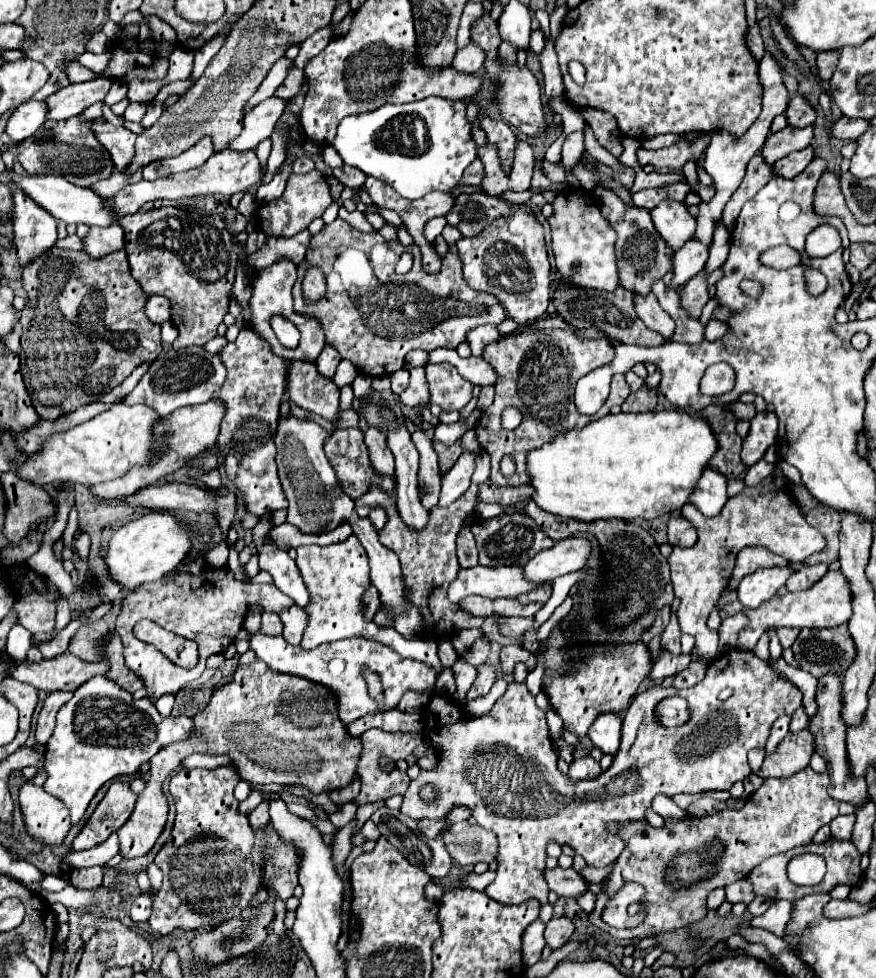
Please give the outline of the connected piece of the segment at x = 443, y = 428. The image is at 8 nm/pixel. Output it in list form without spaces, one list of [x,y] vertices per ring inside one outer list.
[[[441,423],[441,425],[437,425],[435,427],[435,439],[437,441],[441,441],[441,443],[445,443],[445,445],[451,445],[455,439],[459,439],[461,435],[465,433],[465,427],[463,427],[463,423],[453,423],[453,425],[445,425],[445,423]]]

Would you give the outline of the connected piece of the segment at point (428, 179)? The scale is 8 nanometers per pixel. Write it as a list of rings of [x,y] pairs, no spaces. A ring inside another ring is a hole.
[[[427,97],[423,101],[401,105],[387,103],[369,113],[343,117],[337,125],[331,147],[341,155],[345,165],[357,167],[365,175],[389,183],[399,195],[407,199],[419,199],[429,191],[451,191],[459,183],[465,167],[471,165],[471,161],[477,157],[477,145],[471,139],[471,125],[465,117],[465,103],[443,97]]]

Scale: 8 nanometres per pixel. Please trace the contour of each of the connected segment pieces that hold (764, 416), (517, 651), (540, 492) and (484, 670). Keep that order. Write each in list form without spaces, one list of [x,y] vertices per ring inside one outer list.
[[[769,411],[757,413],[751,419],[751,429],[749,429],[747,437],[743,439],[741,461],[745,465],[757,463],[775,441],[777,441],[777,417],[775,417],[775,413],[769,413]]]
[[[513,643],[513,645],[507,645],[501,649],[501,665],[499,667],[503,671],[513,671],[515,663],[519,663],[519,661],[523,661],[529,667],[529,671],[535,669],[535,655],[529,653],[523,645]]]
[[[681,411],[609,413],[587,423],[583,429],[569,429],[527,453],[527,475],[533,487],[531,499],[547,513],[587,523],[597,519],[655,519],[687,503],[699,473],[715,451],[717,441],[701,415],[691,417]]]
[[[491,663],[479,665],[477,667],[477,679],[471,685],[467,697],[475,699],[475,697],[481,697],[481,695],[487,695],[489,689],[491,689],[491,685],[495,683],[495,679],[497,679],[497,667],[495,665],[491,665]]]

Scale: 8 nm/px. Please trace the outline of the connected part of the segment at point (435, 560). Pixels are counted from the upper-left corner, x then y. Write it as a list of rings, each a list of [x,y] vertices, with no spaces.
[[[471,485],[449,507],[439,505],[433,507],[429,511],[429,525],[423,533],[415,533],[413,529],[407,529],[407,525],[403,525],[403,519],[397,513],[395,499],[387,497],[387,493],[383,493],[381,489],[371,487],[369,493],[365,493],[363,497],[359,497],[355,501],[355,511],[359,517],[367,517],[375,505],[383,505],[387,509],[389,521],[387,521],[385,529],[379,531],[379,541],[381,541],[381,545],[385,545],[387,549],[397,553],[397,557],[401,561],[401,569],[403,569],[405,587],[410,590],[409,600],[419,608],[423,617],[423,633],[427,634],[427,637],[435,639],[437,643],[451,641],[453,633],[457,633],[461,629],[469,629],[469,627],[481,627],[485,621],[483,617],[475,617],[475,615],[463,611],[457,603],[451,603],[447,599],[449,581],[453,581],[455,573],[459,571],[459,561],[455,555],[455,537],[457,537],[459,529],[463,527],[463,517],[471,515],[475,509],[475,489],[477,489],[477,485]]]

